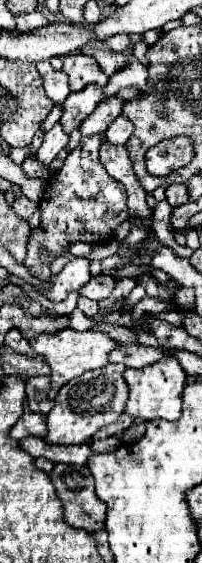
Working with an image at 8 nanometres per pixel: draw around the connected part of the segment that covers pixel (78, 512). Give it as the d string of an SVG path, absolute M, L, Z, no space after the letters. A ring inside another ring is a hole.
M55 463L49 473L51 483L55 485L57 497L63 503L63 519L85 531L99 531L105 523L105 503L95 495L93 475L85 465L65 465Z

